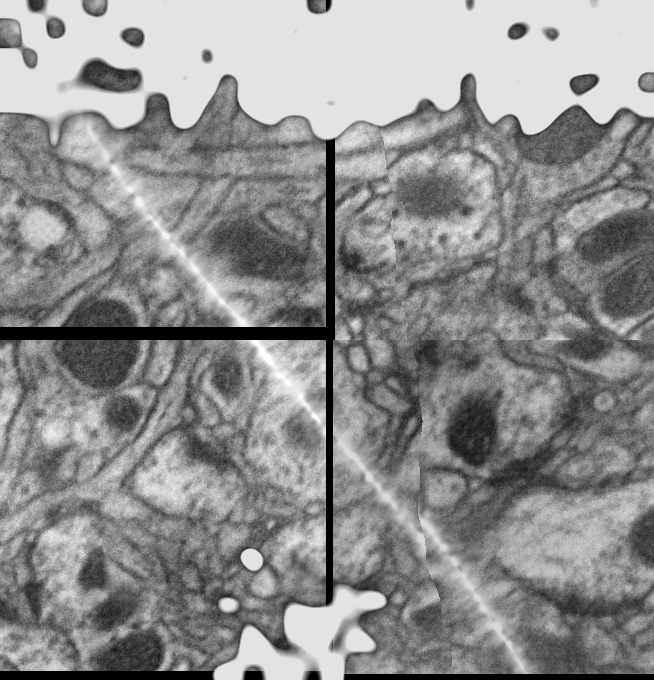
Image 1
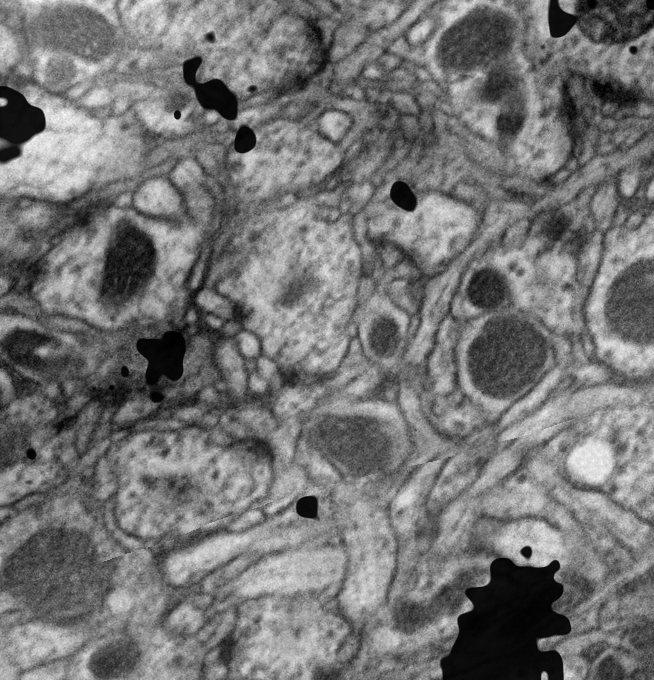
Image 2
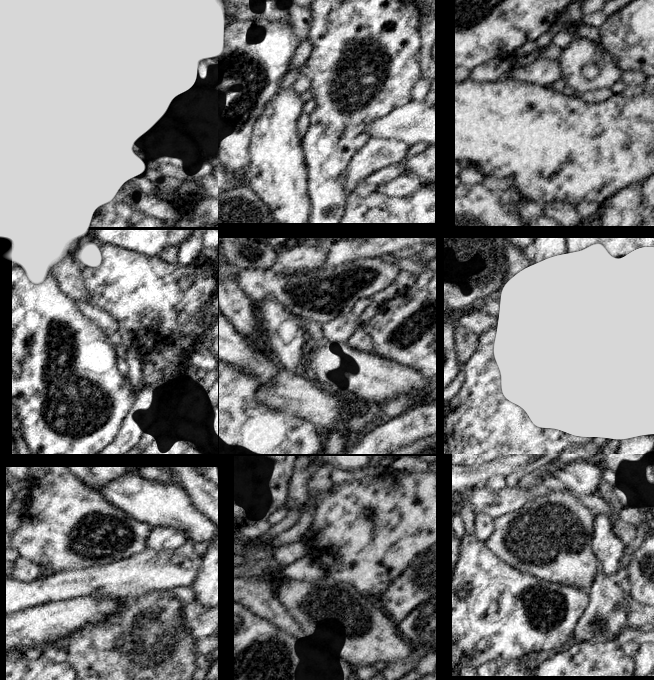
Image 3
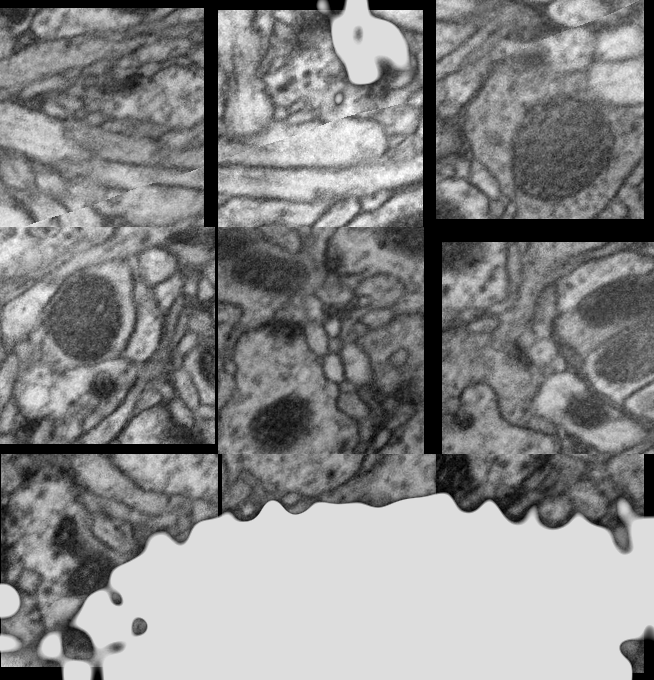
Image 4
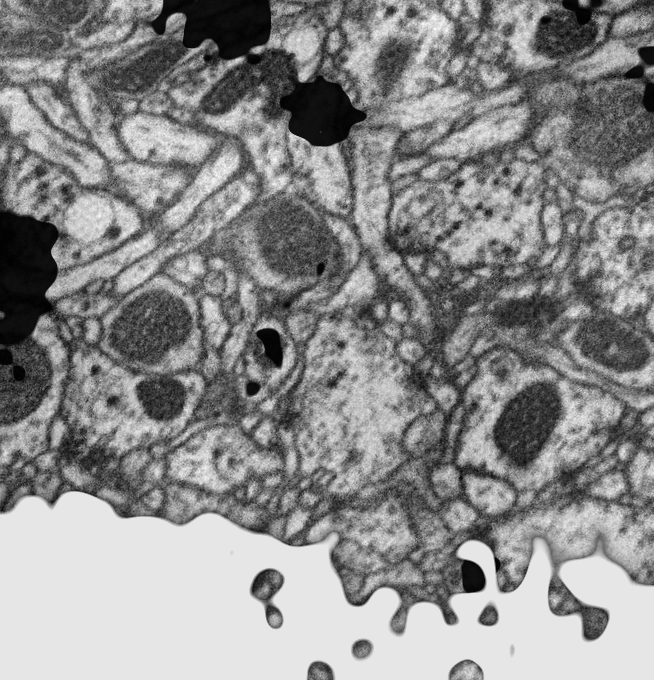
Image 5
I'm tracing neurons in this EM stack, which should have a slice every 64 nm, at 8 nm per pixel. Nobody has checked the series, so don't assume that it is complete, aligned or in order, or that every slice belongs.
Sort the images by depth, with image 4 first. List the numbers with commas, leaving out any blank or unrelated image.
4, 1, 2, 5, 3

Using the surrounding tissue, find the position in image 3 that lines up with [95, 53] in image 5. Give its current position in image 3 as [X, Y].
[289, 270]

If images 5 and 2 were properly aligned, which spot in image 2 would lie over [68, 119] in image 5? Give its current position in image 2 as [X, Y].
[614, 558]

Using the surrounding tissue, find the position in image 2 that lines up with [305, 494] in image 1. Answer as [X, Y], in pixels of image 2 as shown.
[298, 215]

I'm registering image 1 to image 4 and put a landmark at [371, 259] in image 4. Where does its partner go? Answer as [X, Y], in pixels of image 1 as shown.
[389, 253]

